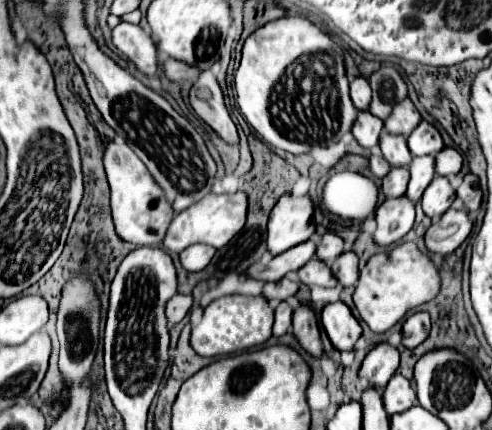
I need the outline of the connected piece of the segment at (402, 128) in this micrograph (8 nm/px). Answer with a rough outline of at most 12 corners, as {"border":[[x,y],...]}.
{"border":[[399,102],[385,132],[407,138],[421,116],[413,102]]}

